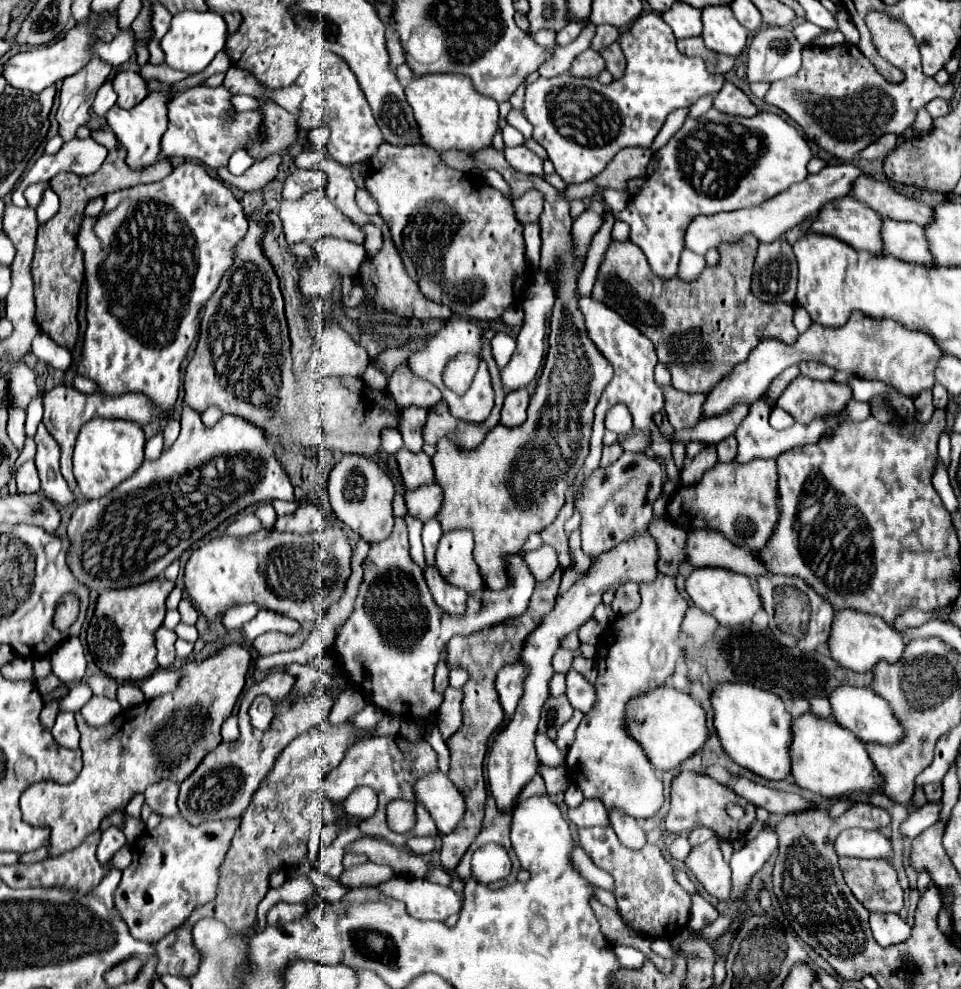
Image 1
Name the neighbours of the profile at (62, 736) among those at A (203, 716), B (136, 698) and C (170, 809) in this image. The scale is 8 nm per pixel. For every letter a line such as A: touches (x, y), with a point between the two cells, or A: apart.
A: touches (77, 730)
B: apart
C: apart

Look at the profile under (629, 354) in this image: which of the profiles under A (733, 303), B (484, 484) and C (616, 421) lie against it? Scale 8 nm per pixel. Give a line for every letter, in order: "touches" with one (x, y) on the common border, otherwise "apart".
A: touches (628, 322)
B: touches (604, 388)
C: touches (627, 408)

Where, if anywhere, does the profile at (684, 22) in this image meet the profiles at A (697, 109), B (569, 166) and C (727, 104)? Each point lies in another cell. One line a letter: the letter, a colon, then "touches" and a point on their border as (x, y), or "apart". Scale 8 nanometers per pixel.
A: apart
B: touches (669, 26)
C: apart

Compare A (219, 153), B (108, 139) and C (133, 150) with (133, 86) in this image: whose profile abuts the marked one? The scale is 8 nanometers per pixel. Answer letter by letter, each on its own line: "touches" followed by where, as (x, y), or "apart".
A: apart
B: apart
C: touches (132, 106)

